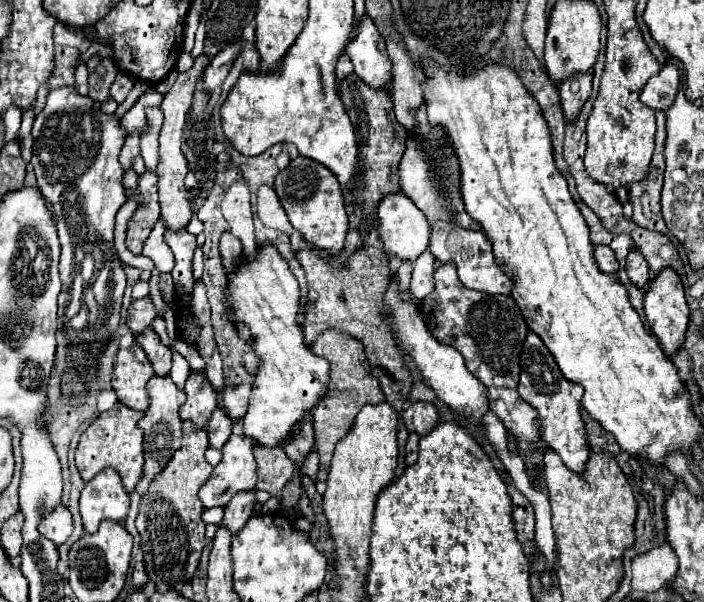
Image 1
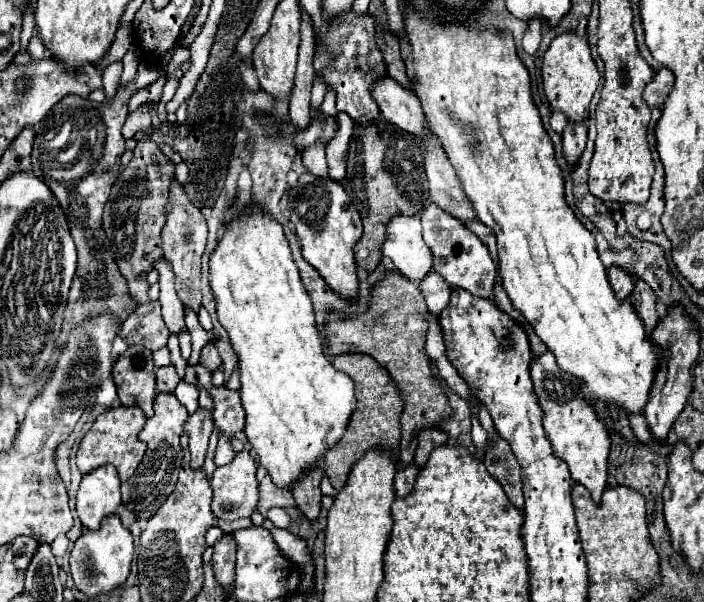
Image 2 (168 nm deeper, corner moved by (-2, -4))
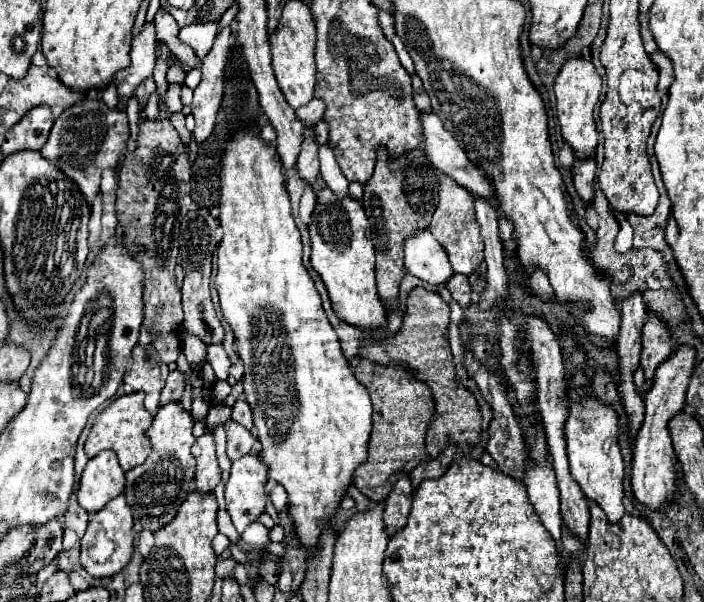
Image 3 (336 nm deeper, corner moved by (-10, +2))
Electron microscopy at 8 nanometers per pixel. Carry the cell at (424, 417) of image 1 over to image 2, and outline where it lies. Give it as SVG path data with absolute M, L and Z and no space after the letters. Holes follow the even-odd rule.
M426 427L418 433L418 447L416 447L416 457L414 463L418 467L422 467L428 461L428 455L434 447L442 445L448 441L448 435L444 431L440 431L438 427Z

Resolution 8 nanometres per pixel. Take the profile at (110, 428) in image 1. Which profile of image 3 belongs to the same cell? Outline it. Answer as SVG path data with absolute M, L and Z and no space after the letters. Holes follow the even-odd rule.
M138 391L132 395L122 395L94 419L94 425L86 439L86 455L92 459L100 451L112 449L112 451L116 451L124 471L134 469L136 465L142 465L142 461L150 453L150 441L146 437L150 423L152 423L152 415L144 409L144 393Z

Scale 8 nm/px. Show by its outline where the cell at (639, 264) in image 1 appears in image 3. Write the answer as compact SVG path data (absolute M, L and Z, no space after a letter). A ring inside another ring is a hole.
M648 313L648 319L642 327L642 353L640 353L640 365L646 377L646 383L642 387L644 393L652 387L656 365L660 365L660 361L666 361L670 353L672 353L670 329L654 313Z

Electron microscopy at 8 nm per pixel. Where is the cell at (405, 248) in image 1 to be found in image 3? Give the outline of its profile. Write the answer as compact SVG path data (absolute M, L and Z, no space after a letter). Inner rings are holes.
M428 229L410 237L404 245L404 253L406 271L430 285L444 285L454 275L448 253L444 253L444 247Z

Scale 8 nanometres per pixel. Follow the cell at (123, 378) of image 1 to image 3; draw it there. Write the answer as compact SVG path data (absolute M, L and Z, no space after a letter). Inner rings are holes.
M144 363L136 365L124 375L124 383L130 385L134 391L144 391L146 393L146 409L150 415L158 411L158 401L160 401L160 391L166 383L168 367L162 369L162 363Z

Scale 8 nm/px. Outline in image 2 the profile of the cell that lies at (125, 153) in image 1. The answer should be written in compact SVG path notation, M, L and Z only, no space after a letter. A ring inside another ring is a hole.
M139 107L136 111L131 112L132 115L128 115L122 128L123 137L133 138L139 129L151 126L152 120L149 113L150 107Z

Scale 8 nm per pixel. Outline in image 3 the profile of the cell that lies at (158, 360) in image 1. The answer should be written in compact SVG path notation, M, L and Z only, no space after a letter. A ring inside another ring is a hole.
M172 371L166 379L166 387L162 389L162 397L160 397L160 405L172 403L172 401L180 401L184 393L184 377L180 371Z

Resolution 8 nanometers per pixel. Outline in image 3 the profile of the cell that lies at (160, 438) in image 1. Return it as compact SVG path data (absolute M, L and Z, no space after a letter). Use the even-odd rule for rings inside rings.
M168 403L158 409L148 429L148 439L152 443L148 459L140 467L126 471L124 495L134 511L136 529L148 529L156 533L168 525L168 521L176 517L178 507L184 503L184 497L194 489L194 457L190 453L190 447L194 445L196 437L192 435L192 425L194 419L184 411L180 403Z

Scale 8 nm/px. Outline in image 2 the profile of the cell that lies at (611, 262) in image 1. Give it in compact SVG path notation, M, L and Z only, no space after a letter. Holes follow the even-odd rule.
M610 267L608 269L608 279L610 279L610 285L620 299L630 297L630 293L634 289L634 283L632 283L632 277L628 273L624 273L620 267Z

